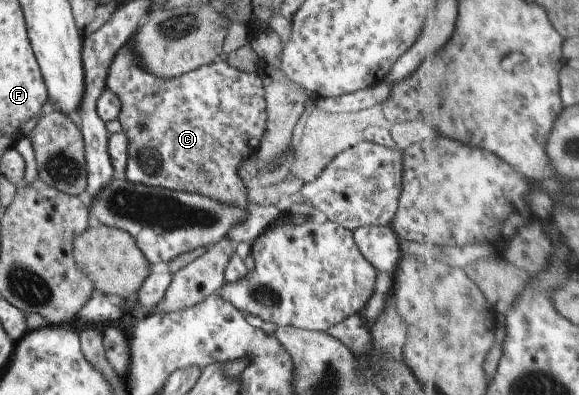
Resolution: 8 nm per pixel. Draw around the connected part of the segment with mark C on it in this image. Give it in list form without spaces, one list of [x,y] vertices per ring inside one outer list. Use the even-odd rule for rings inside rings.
[[[129,39],[117,53],[115,61],[109,66],[106,89],[119,97],[121,111],[117,120],[121,123],[120,134],[109,134],[108,152],[113,166],[113,175],[127,178],[134,184],[165,188],[178,192],[189,192],[201,197],[219,201],[221,205],[239,205],[249,215],[245,221],[237,223],[227,231],[227,239],[232,242],[253,241],[270,227],[281,212],[276,206],[261,206],[250,203],[247,185],[241,181],[237,167],[245,161],[257,157],[261,139],[267,127],[267,101],[263,76],[260,72],[249,73],[229,65],[227,61],[215,59],[179,77],[157,77],[141,65],[141,57],[133,53],[133,41]]]

